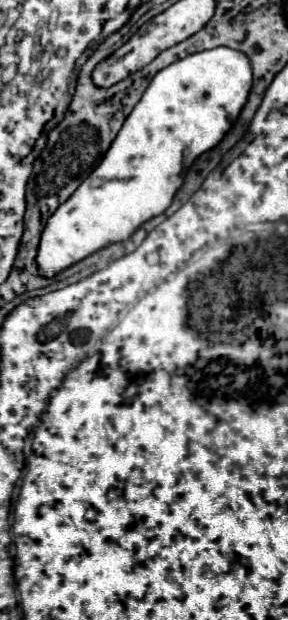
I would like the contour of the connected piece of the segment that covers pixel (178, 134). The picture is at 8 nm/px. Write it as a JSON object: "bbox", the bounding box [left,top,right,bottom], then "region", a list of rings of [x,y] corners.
{"bbox":[36,47,250,277],"region":[[[230,47],[192,53],[156,73],[104,161],[48,219],[36,259],[40,273],[54,277],[94,251],[126,241],[144,221],[164,213],[182,185],[188,163],[222,141],[238,119],[250,87],[250,59]]]}

